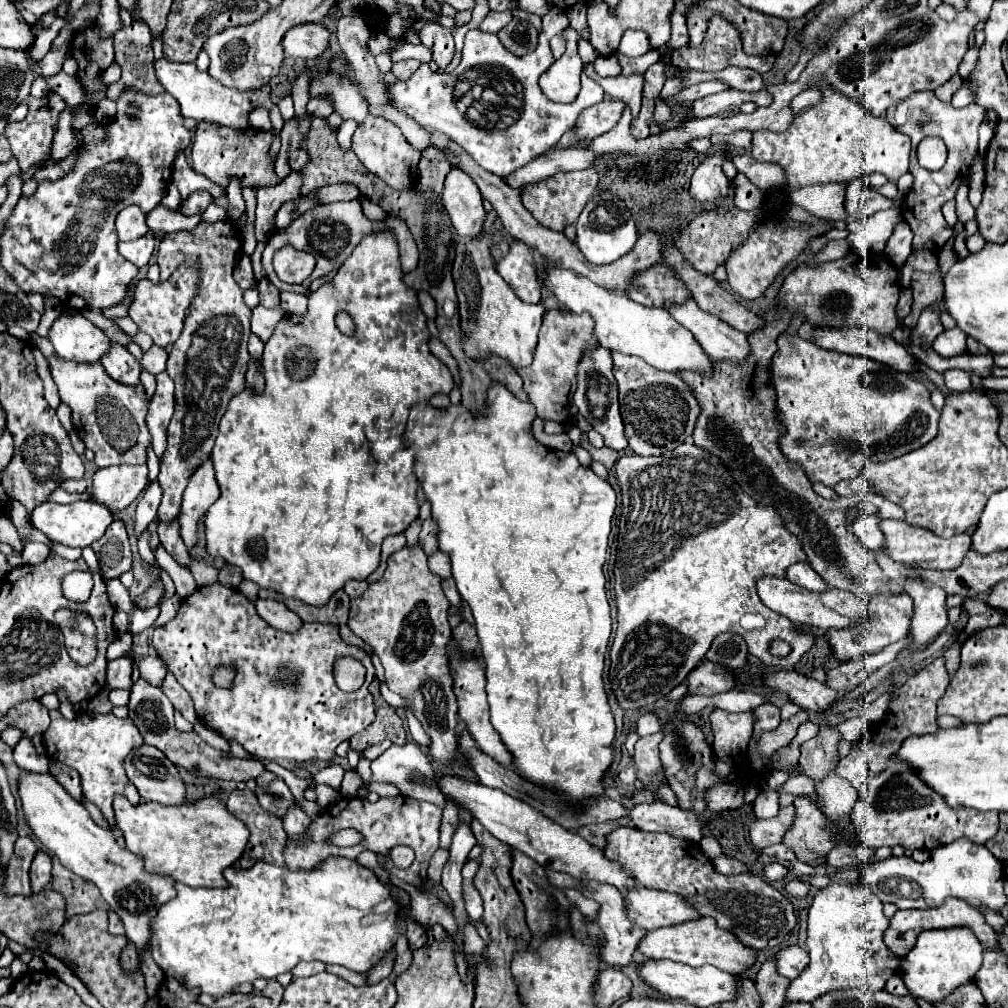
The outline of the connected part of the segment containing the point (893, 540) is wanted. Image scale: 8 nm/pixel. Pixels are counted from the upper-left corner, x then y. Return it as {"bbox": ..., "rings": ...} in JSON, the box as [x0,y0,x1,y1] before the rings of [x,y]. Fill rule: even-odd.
{"bbox":[880,520,972,570],"rings":[[[882,520],[880,528],[886,536],[886,554],[896,562],[914,562],[920,568],[928,570],[954,570],[962,564],[962,558],[970,550],[972,538],[968,534],[956,534],[952,538],[934,536],[926,528],[910,526],[904,520]]]}

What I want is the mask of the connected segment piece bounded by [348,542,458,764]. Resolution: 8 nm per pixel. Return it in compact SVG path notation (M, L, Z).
M420 542L410 548L404 546L388 558L384 576L378 582L368 584L366 592L350 602L348 626L374 648L386 670L388 688L400 694L422 722L432 740L428 748L430 756L440 764L448 764L458 756L458 706L452 692L450 660L446 652L452 636L446 618L450 602L446 600L440 582L442 578L430 572Z

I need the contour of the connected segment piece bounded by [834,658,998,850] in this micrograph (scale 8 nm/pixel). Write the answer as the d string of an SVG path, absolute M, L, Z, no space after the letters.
M942 658L926 664L916 676L908 678L908 682L894 692L886 720L868 724L862 740L858 740L850 754L838 762L838 768L834 768L834 772L848 780L858 792L858 800L852 808L852 822L862 844L870 848L892 848L900 844L906 850L934 850L958 838L970 838L976 844L986 844L986 840L996 834L998 812L950 808L942 796L918 780L918 772L914 772L910 764L894 760L894 752L898 752L902 740L910 736L934 734L938 730L936 702L944 694L948 682L950 676Z

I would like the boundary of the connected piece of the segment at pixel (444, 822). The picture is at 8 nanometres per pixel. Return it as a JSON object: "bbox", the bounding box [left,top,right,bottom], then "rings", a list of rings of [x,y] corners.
{"bbox":[440,800,459,849],"rings":[[[447,800],[442,813],[440,826],[440,847],[449,849],[452,836],[459,821],[459,808],[452,800]]]}

